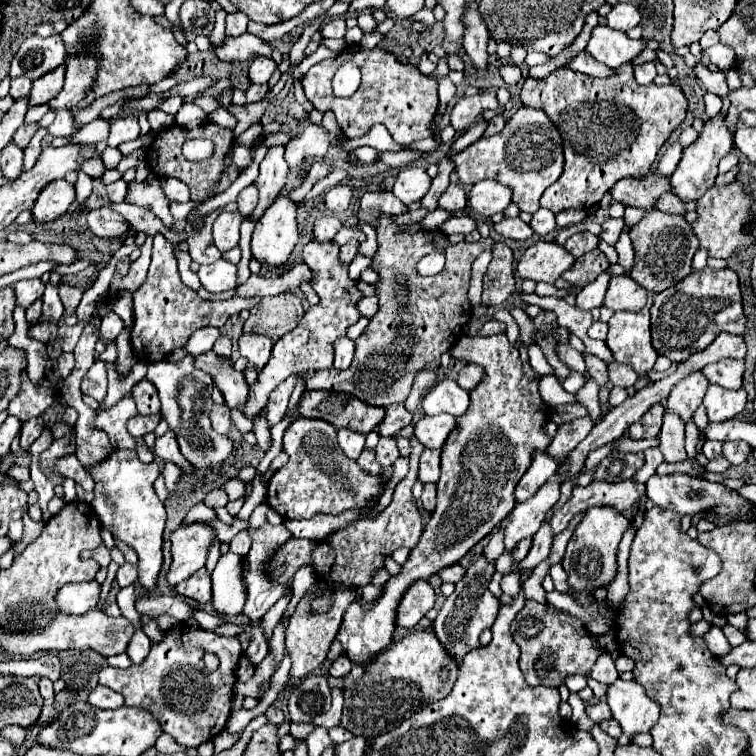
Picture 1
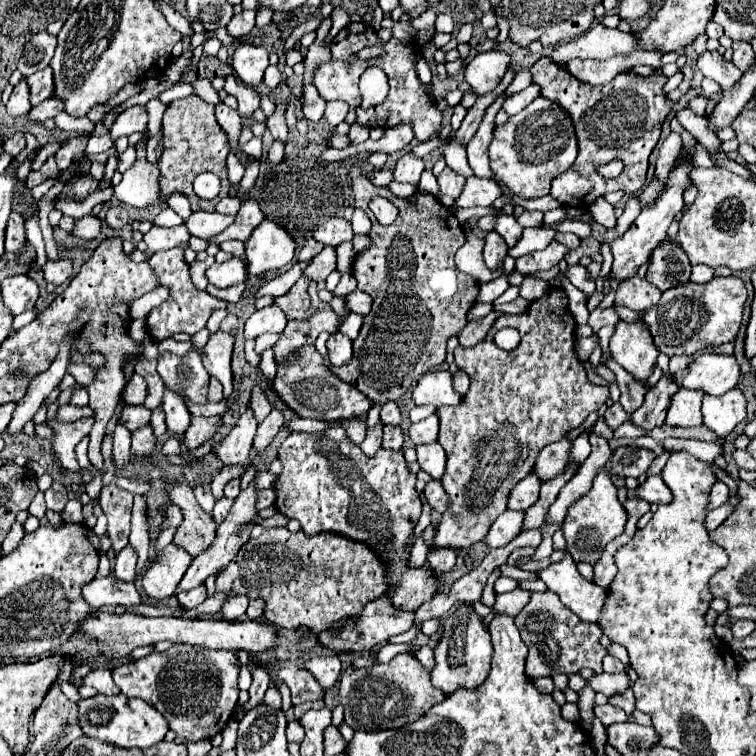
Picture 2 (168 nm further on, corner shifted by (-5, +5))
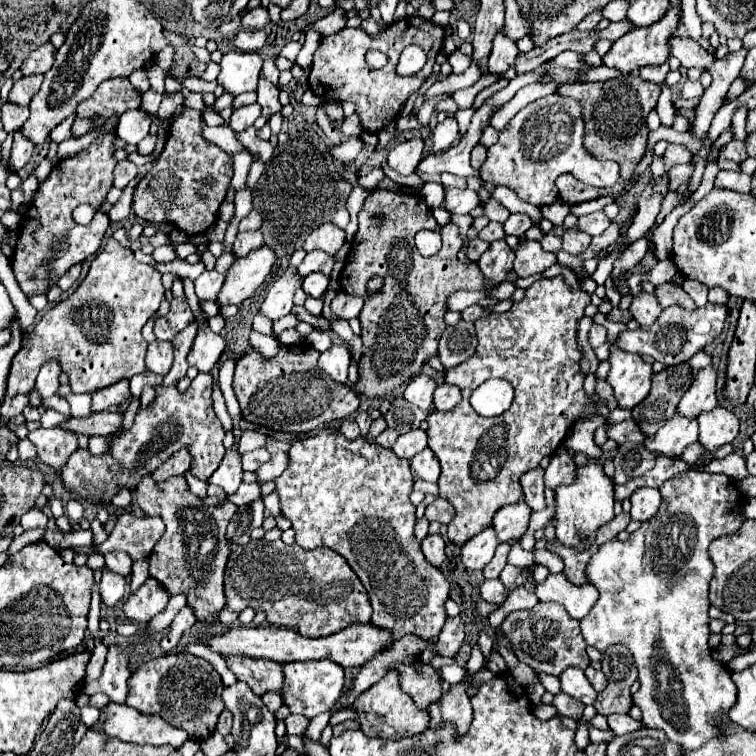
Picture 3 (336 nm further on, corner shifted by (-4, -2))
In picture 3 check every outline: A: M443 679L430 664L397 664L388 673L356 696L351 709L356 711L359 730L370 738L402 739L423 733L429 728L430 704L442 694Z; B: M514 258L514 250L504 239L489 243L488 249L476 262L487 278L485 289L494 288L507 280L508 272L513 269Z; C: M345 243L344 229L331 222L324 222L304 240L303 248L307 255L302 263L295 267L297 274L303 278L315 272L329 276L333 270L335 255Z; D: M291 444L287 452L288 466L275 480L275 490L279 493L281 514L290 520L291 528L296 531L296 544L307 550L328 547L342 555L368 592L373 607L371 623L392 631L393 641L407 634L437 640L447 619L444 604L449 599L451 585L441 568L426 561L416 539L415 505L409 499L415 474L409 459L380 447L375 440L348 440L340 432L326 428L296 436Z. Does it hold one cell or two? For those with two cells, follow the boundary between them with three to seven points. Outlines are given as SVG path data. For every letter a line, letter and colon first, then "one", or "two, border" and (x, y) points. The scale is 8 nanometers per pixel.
A: two, border (392, 669), (398, 671), (400, 686), (415, 704), (418, 707), (428, 708)
B: one
C: two, border (307, 252), (318, 249), (334, 256)
D: one

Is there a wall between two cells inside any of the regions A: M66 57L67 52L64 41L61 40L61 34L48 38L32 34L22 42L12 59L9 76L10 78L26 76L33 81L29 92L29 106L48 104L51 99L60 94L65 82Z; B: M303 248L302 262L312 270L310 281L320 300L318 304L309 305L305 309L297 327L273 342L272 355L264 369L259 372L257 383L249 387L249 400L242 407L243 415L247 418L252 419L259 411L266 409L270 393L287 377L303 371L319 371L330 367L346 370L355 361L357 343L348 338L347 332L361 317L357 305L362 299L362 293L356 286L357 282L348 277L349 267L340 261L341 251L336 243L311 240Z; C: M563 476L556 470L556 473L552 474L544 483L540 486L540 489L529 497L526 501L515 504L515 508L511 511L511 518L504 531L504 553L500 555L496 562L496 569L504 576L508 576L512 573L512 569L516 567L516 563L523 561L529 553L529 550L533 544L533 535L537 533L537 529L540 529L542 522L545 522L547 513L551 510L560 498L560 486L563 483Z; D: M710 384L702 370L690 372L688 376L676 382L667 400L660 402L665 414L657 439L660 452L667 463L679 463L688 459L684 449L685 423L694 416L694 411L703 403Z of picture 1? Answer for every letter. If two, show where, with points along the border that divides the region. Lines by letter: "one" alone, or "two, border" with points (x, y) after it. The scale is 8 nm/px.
A: two, border (64, 64), (56, 66), (36, 78), (33, 82)
B: two, border (346, 336), (341, 336), (333, 345), (333, 366)
C: two, border (532, 538), (524, 537), (511, 550), (511, 556), (516, 562)
D: two, border (667, 400), (667, 408), (675, 412), (685, 422)

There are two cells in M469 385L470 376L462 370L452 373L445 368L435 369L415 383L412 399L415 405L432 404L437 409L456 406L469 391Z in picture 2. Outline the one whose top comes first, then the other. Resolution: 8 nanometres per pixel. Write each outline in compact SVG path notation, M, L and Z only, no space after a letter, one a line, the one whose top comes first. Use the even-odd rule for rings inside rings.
M445 368L425 373L415 383L412 390L412 399L415 405L432 404L438 409L461 403L461 396L453 388L452 372Z
M456 370L452 373L453 388L458 392L459 396L463 397L469 391L470 376L462 370Z

